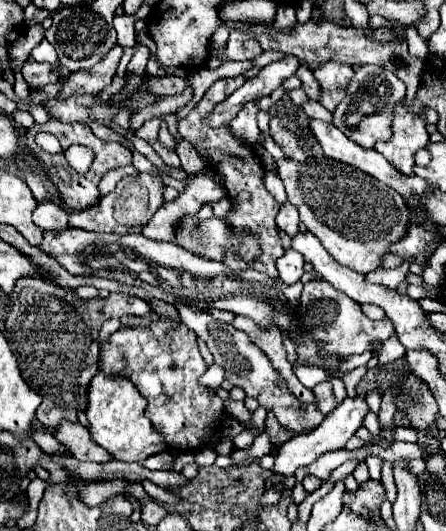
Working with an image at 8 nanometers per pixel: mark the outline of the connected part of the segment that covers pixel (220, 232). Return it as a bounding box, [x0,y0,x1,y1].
[178,216,230,260]

